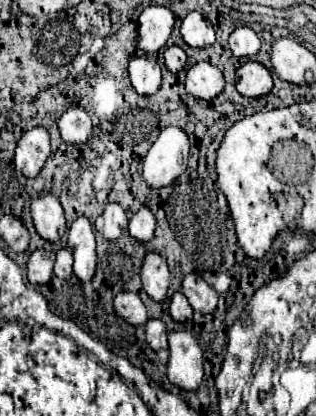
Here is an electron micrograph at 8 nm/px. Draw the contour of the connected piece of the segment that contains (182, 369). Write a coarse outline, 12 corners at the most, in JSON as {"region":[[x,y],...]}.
{"region":[[190,331],[170,333],[168,381],[202,383],[204,355]]}

